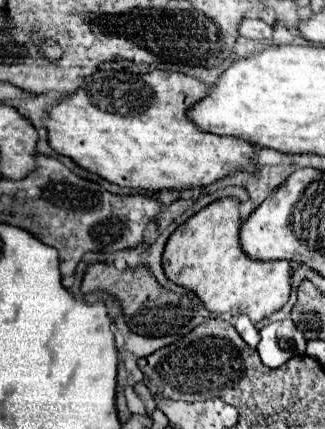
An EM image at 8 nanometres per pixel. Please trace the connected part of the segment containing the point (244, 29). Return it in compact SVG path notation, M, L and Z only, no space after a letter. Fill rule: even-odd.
M243 18L239 24L239 36L251 38L251 40L269 40L273 34L273 28L269 28L263 20L255 18Z

